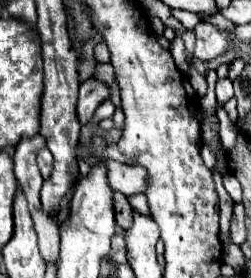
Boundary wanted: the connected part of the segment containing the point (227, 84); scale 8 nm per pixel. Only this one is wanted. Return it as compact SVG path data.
M228 77L218 79L218 81L216 81L216 101L218 101L218 103L226 103L232 95L234 95L232 81L230 81Z

